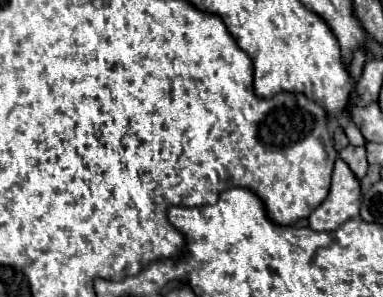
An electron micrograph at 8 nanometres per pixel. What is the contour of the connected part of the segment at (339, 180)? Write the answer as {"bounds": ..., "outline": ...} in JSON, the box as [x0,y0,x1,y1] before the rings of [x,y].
{"bounds":[309,159,361,231],"outline":[[[343,159],[335,161],[331,191],[327,199],[309,215],[313,231],[335,231],[347,219],[359,217],[361,207],[361,181],[349,171]]]}

